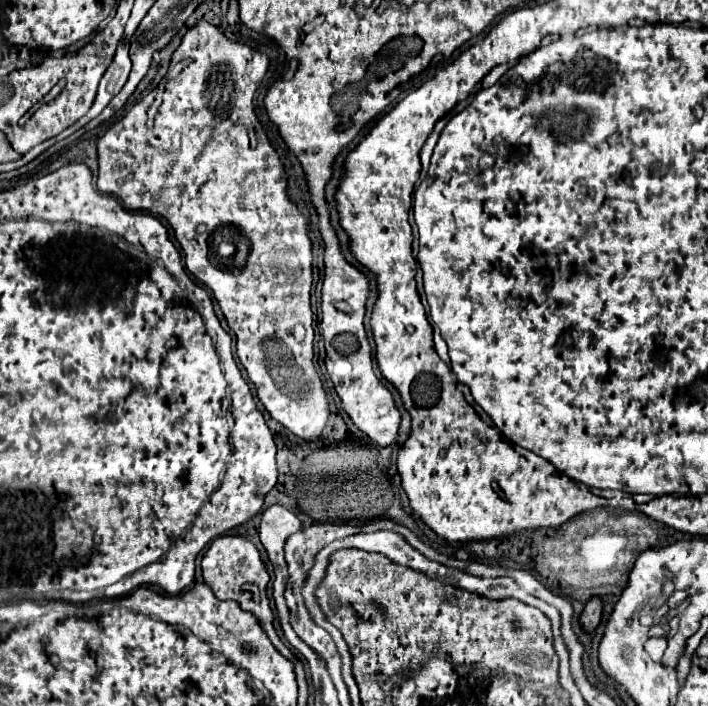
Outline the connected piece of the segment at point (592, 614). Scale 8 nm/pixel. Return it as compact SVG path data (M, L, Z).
M595 596L595 598L591 598L587 602L587 606L585 606L583 614L581 614L581 626L585 630L589 630L589 632L595 630L597 624L601 622L601 616L603 616L603 600L599 596Z

